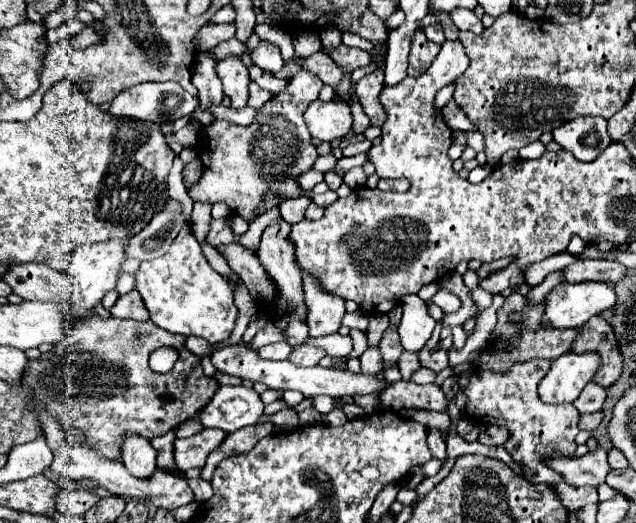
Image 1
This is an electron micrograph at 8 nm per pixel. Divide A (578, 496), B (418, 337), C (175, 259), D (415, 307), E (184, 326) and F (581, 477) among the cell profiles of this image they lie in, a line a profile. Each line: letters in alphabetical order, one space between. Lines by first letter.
A
B D
C E
F

